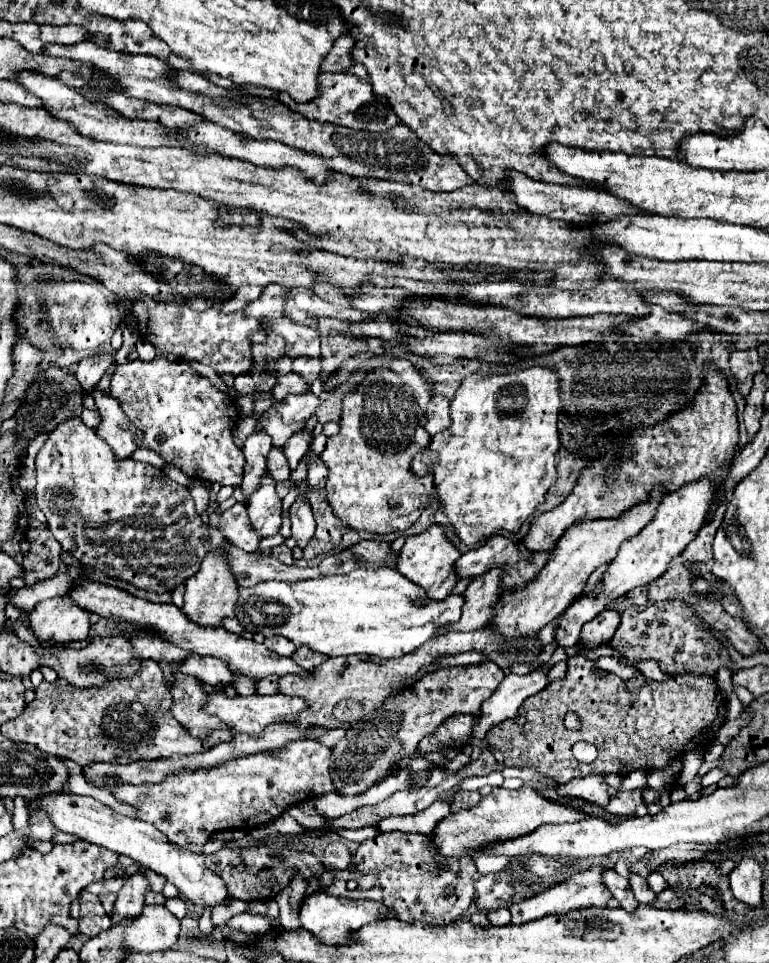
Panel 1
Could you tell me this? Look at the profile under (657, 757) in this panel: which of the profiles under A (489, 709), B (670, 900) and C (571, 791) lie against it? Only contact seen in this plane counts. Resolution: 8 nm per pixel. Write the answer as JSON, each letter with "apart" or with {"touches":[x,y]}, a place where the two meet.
{"A":{"touches":[517,711]},"B":"apart","C":{"touches":[581,777]}}

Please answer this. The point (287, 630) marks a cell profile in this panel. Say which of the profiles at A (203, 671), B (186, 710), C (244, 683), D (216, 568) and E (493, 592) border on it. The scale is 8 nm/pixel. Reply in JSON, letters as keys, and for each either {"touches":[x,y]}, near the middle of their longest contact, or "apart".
{"A":"apart","B":"apart","C":"apart","D":{"touches":[236,600]},"E":{"touches":[460,612]}}

